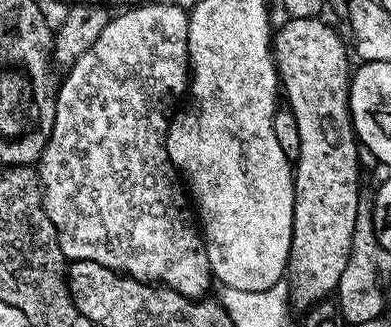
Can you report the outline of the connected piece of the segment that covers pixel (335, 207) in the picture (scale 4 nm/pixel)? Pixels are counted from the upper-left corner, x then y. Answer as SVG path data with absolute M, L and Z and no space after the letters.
M321 16L312 18L289 18L284 20L282 26L277 26L272 37L272 48L274 51L274 65L278 69L278 79L281 88L284 90L284 97L288 100L288 107L296 115L296 123L300 127L300 159L293 166L294 170L294 234L292 235L292 247L290 248L290 263L288 266L288 297L291 302L299 305L302 311L316 305L320 301L327 300L330 292L338 289L340 279L344 275L344 267L350 258L352 247L352 235L356 227L356 215L360 198L358 198L358 149L360 153L360 142L354 134L354 120L350 117L350 79L351 70L346 70L346 49L342 46L342 37L330 25L322 22Z

